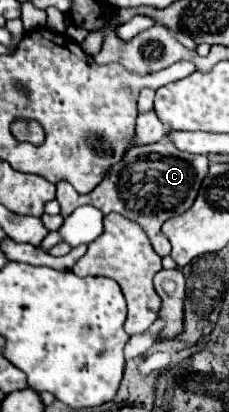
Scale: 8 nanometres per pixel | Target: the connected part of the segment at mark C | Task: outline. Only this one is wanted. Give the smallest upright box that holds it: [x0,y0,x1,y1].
[56,143,208,257]

